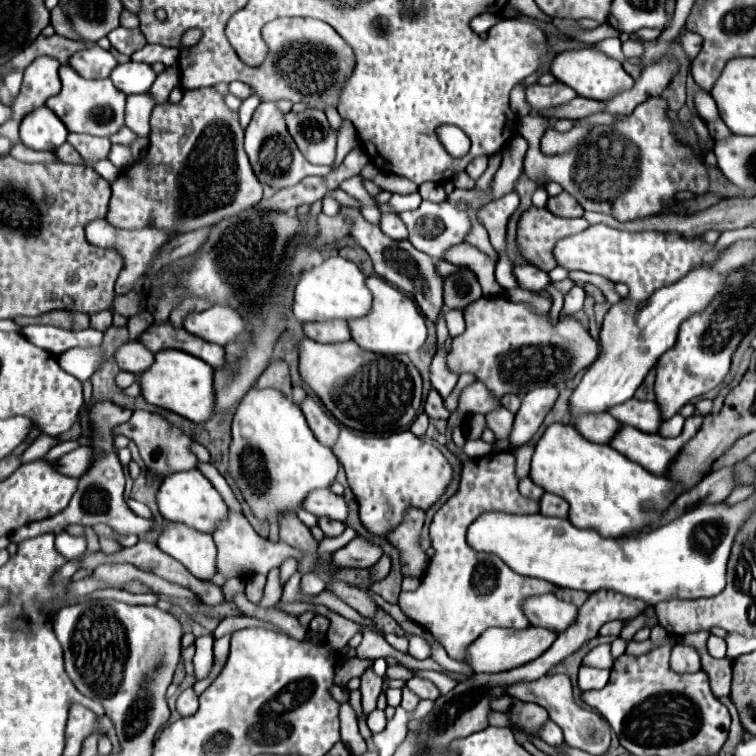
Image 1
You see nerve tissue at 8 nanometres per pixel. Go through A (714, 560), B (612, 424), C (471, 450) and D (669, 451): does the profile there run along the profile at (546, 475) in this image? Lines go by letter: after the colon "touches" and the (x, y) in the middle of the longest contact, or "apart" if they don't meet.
A: touches (594, 530)
B: touches (584, 437)
C: apart
D: touches (634, 461)

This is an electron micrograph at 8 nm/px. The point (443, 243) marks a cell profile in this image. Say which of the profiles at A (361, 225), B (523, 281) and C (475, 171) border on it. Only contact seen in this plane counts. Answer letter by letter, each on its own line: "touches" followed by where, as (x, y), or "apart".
A: touches (421, 251)
B: apart
C: apart

